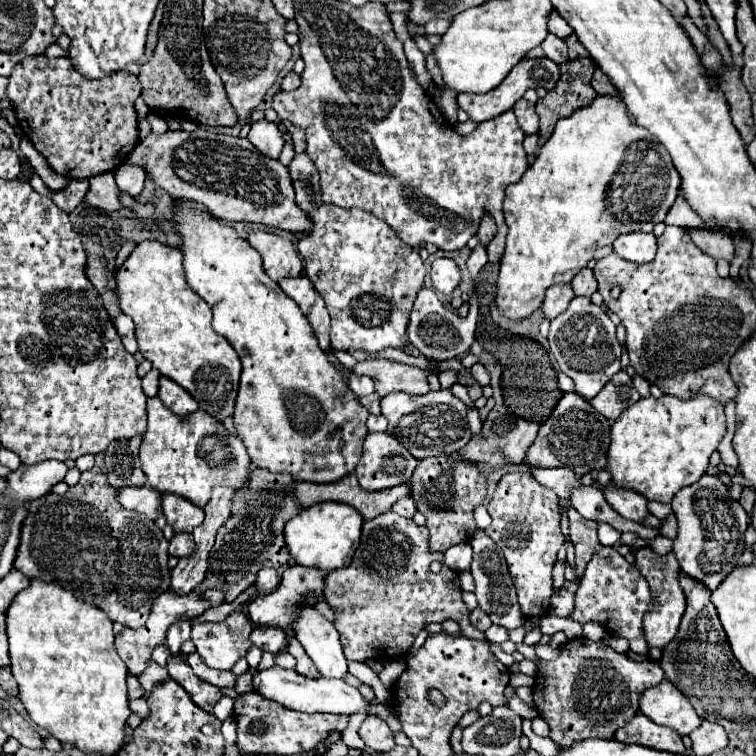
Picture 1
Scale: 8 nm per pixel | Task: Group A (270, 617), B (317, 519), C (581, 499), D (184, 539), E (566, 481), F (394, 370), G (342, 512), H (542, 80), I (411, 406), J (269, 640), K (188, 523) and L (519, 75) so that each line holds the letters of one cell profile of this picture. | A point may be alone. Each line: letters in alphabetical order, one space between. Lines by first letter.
A
B G
C
D
E
F
H L
I
J
K

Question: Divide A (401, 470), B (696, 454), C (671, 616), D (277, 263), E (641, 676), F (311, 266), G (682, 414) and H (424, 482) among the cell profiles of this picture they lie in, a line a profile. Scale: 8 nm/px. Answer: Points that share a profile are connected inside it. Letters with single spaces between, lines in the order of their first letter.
A
B G
C
D
E
F
H

